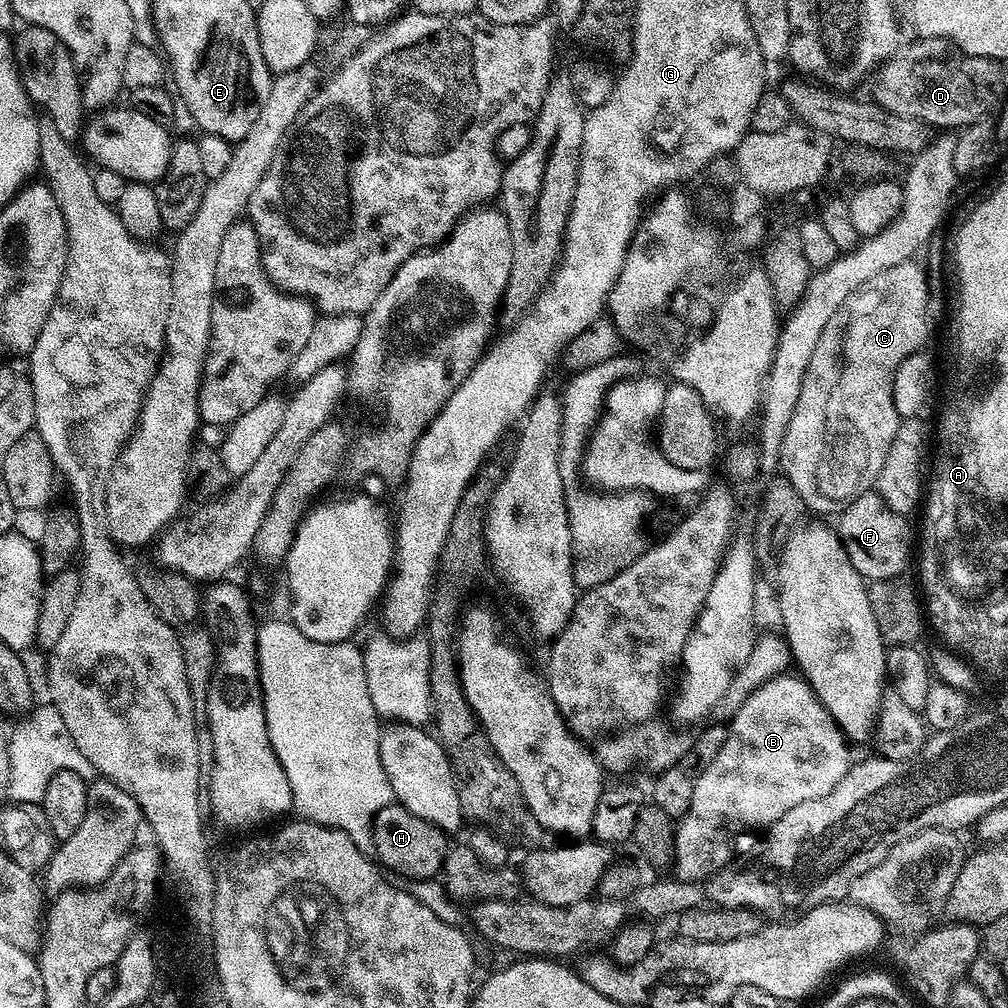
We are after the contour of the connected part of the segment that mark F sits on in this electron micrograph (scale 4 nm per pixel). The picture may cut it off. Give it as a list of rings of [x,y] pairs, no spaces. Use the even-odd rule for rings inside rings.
[[[869,490],[843,505],[838,531],[846,554],[865,581],[885,580],[907,573],[908,559],[914,556],[914,534],[901,513],[894,511],[880,493]]]

